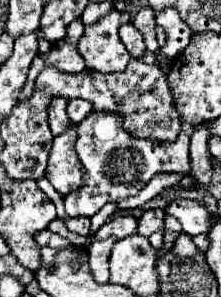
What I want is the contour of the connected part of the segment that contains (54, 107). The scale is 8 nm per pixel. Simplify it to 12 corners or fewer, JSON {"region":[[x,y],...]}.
{"region":[[53,98],[49,126],[53,136],[71,126],[65,108],[67,100]]}

